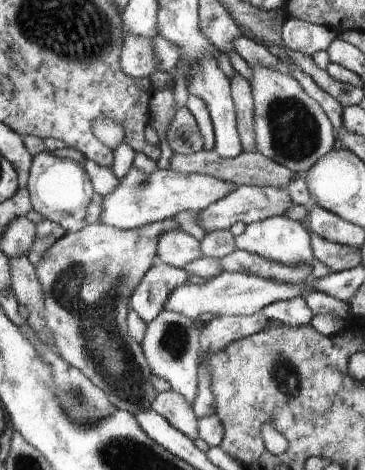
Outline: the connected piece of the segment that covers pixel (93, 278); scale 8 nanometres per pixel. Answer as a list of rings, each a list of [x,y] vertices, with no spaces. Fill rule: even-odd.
[[[175,218],[156,221],[135,229],[122,230],[104,224],[90,225],[75,233],[66,233],[55,242],[44,255],[43,261],[35,268],[35,273],[43,288],[45,321],[52,333],[56,350],[74,368],[81,370],[117,408],[136,415],[150,410],[151,402],[157,397],[152,386],[152,372],[141,346],[127,331],[127,311],[129,298],[141,283],[142,277],[157,261],[157,244],[165,232],[179,228]]]

